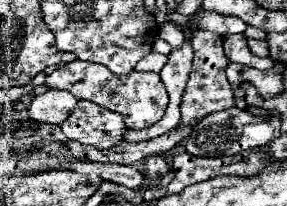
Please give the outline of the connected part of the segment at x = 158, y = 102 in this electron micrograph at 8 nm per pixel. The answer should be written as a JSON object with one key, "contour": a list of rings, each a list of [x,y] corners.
{"contour":[[[73,60],[73,62],[65,64],[63,68],[53,70],[47,76],[45,84],[49,88],[67,90],[79,100],[81,98],[91,100],[103,108],[119,112],[125,118],[127,128],[133,128],[133,130],[143,130],[143,128],[149,128],[151,124],[159,122],[165,112],[165,106],[169,104],[169,96],[167,96],[167,90],[163,88],[159,74],[131,72],[127,76],[115,76],[109,68],[103,68],[101,64],[93,64],[93,62],[83,62],[83,60]]]}

